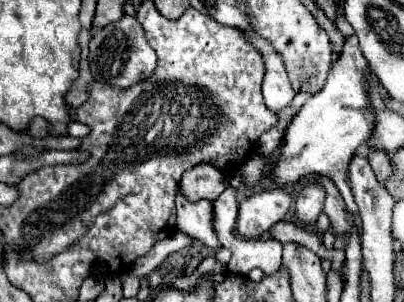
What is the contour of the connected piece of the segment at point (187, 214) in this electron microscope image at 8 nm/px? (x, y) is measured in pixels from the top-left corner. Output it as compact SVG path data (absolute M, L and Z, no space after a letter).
M177 190L175 206L177 206L177 228L183 234L203 242L205 246L213 250L221 248L213 230L213 202L211 200L189 202L183 196L183 192Z

